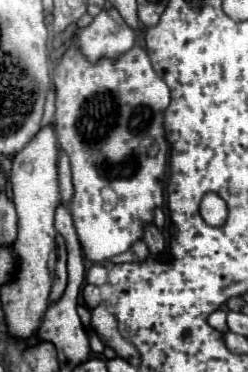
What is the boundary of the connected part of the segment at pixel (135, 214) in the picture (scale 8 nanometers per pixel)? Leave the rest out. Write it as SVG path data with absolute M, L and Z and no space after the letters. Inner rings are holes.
M70 46L62 60L58 62L58 66L54 68L52 72L52 80L54 80L54 86L56 86L56 114L54 114L54 128L56 128L56 134L58 136L58 142L62 146L62 150L68 154L70 158L70 166L72 166L72 184L74 184L74 198L70 202L70 214L72 214L72 220L74 220L74 228L76 228L76 234L78 234L78 240L80 240L80 246L82 246L82 252L84 256L90 260L90 262L104 262L112 256L118 256L126 250L132 248L134 242L138 242L144 234L144 224L146 222L154 222L154 208L160 208L164 204L164 172L166 172L166 158L168 158L168 142L166 142L166 136L164 136L164 110L166 106L170 104L170 88L166 86L166 82L162 82L162 78L158 78L158 74L154 74L154 68L150 64L150 58L148 54L140 48L140 46L134 46L132 50L128 50L126 54L122 54L116 62L112 60L100 60L98 64L90 64L78 50L76 46ZM106 190L114 190L116 194L116 200L108 206L106 200L104 200L104 192Z

